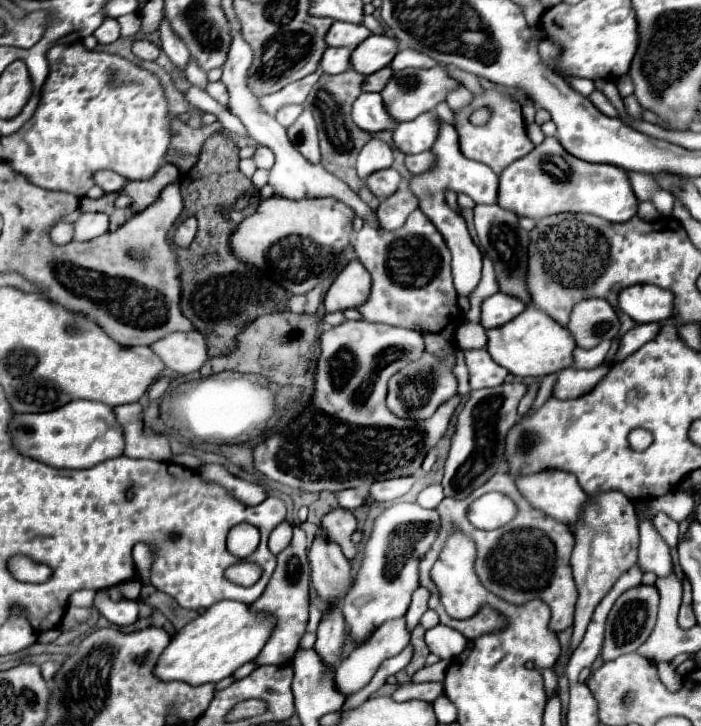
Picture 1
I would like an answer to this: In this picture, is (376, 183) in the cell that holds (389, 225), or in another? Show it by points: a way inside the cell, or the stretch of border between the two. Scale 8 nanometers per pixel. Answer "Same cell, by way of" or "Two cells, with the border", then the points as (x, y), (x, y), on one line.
Two cells, with the border (380, 200), (386, 199), (387, 196), (393, 195), (398, 190), (398, 187), (401, 185), (401, 182), (405, 178)

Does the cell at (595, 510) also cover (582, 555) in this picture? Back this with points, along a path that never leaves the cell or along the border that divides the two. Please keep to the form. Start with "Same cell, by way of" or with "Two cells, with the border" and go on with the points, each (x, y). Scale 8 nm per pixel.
Same cell, by way of (590, 533)

